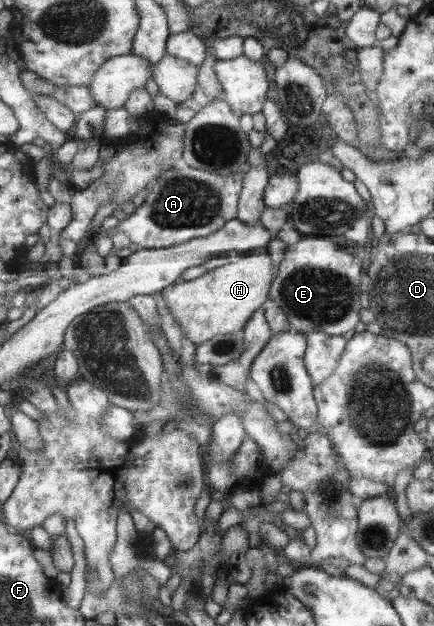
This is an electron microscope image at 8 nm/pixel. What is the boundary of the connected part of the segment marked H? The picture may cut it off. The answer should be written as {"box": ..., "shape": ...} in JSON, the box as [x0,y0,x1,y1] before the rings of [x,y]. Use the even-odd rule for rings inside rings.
{"box":[165,249,277,347],"shape":[[[265,249],[240,254],[238,262],[211,270],[196,280],[176,283],[165,291],[168,308],[182,324],[194,345],[200,347],[219,334],[234,334],[244,330],[250,317],[270,298],[272,281],[277,267]]]}

